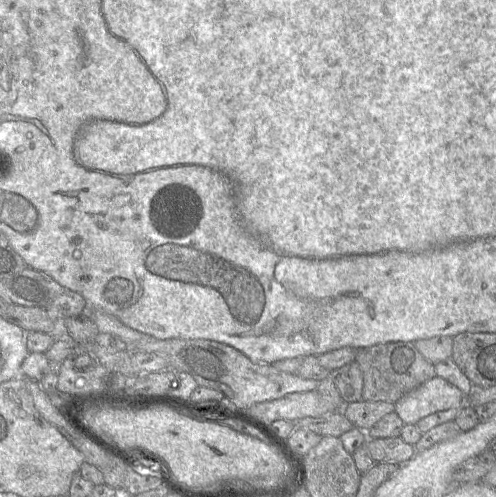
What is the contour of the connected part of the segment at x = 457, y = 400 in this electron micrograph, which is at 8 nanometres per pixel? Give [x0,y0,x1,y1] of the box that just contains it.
[394,375,464,425]

